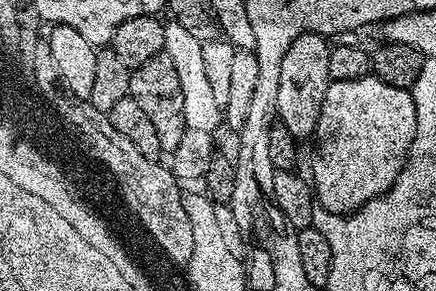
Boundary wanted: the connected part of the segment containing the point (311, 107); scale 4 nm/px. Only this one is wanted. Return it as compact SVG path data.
M303 34L286 48L278 72L278 112L279 125L286 127L294 140L311 139L316 133L318 116L322 112L322 100L326 100L326 88L330 81L327 70L330 61L330 42L323 34Z

